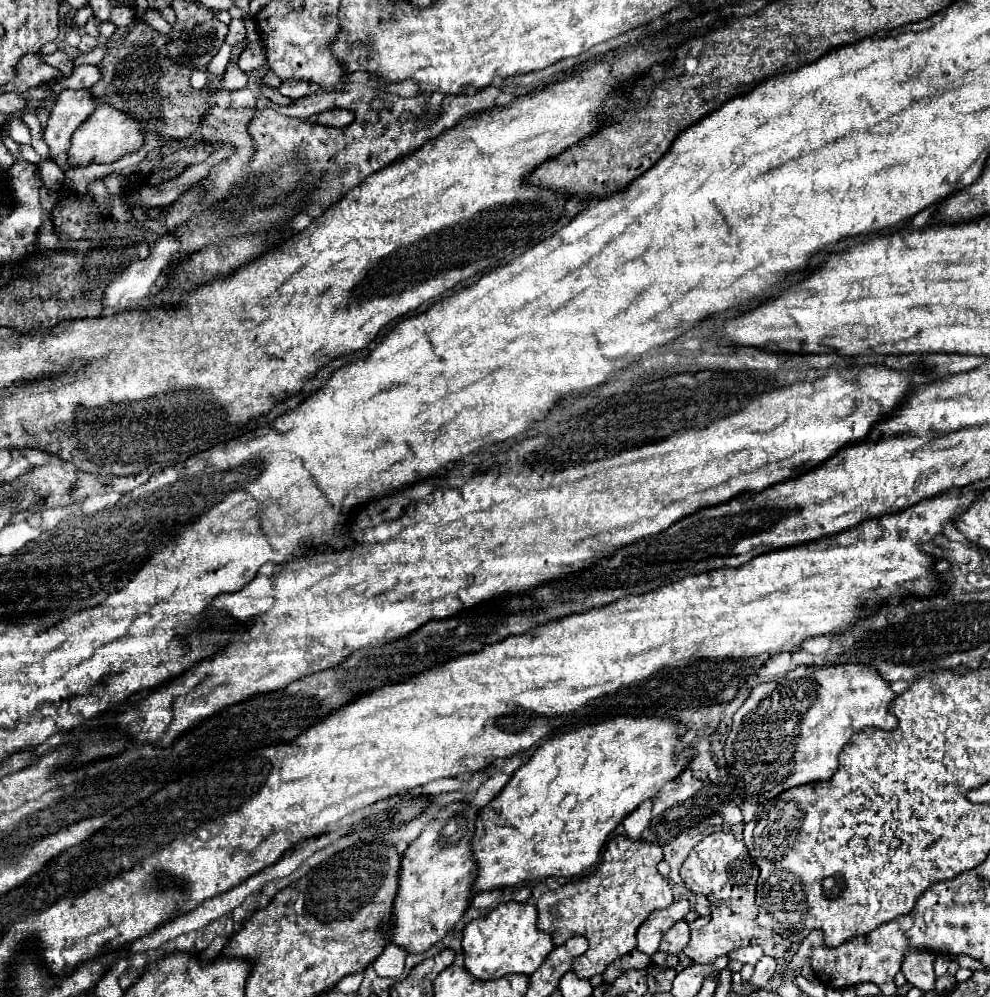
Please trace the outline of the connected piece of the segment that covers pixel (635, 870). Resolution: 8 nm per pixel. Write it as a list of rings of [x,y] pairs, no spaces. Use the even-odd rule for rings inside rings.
[[[616,835],[608,841],[592,873],[568,881],[554,891],[548,889],[546,883],[536,883],[532,887],[540,931],[552,935],[554,943],[566,943],[574,935],[584,935],[588,939],[588,951],[576,957],[572,967],[580,979],[604,973],[608,963],[636,949],[636,931],[642,921],[654,909],[672,905],[672,889],[656,869],[660,861],[662,849],[658,845]]]

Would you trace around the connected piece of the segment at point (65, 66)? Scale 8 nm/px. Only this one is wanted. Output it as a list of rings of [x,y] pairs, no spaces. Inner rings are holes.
[[[56,51],[56,53],[45,56],[40,54],[40,57],[45,63],[52,65],[52,67],[62,69],[64,76],[69,76],[72,73],[74,65],[64,51]]]

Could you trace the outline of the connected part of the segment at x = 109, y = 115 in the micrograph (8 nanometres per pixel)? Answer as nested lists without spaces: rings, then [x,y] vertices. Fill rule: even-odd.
[[[100,103],[92,117],[88,117],[88,121],[84,121],[84,125],[80,125],[72,137],[74,139],[68,149],[72,167],[86,167],[90,163],[114,163],[118,157],[136,151],[142,145],[142,123],[112,105]]]

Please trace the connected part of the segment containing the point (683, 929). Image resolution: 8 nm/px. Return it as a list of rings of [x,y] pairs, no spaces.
[[[676,921],[670,931],[662,937],[662,943],[660,943],[660,951],[666,951],[666,953],[680,953],[686,945],[688,945],[688,937],[690,935],[690,929],[688,929],[688,921]]]

